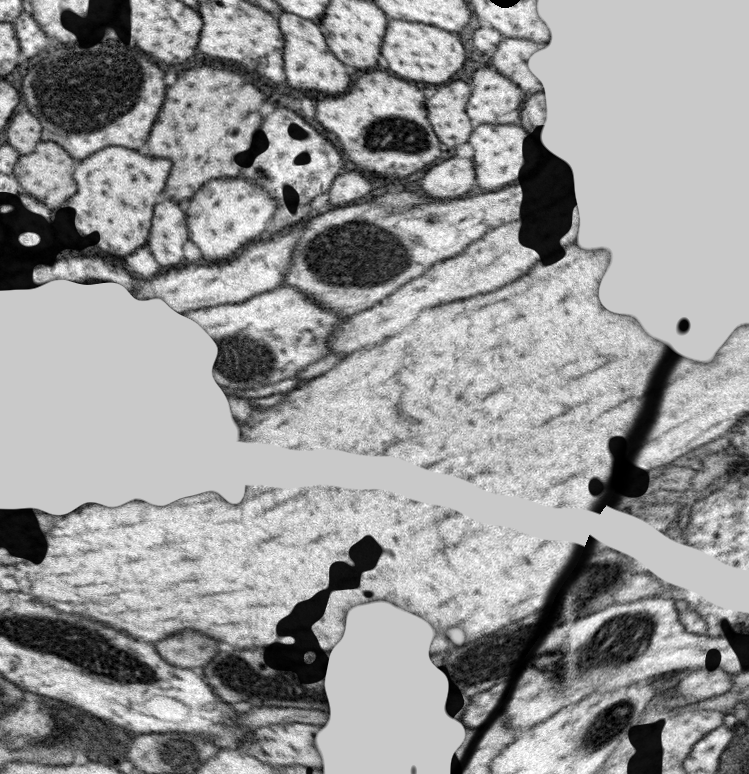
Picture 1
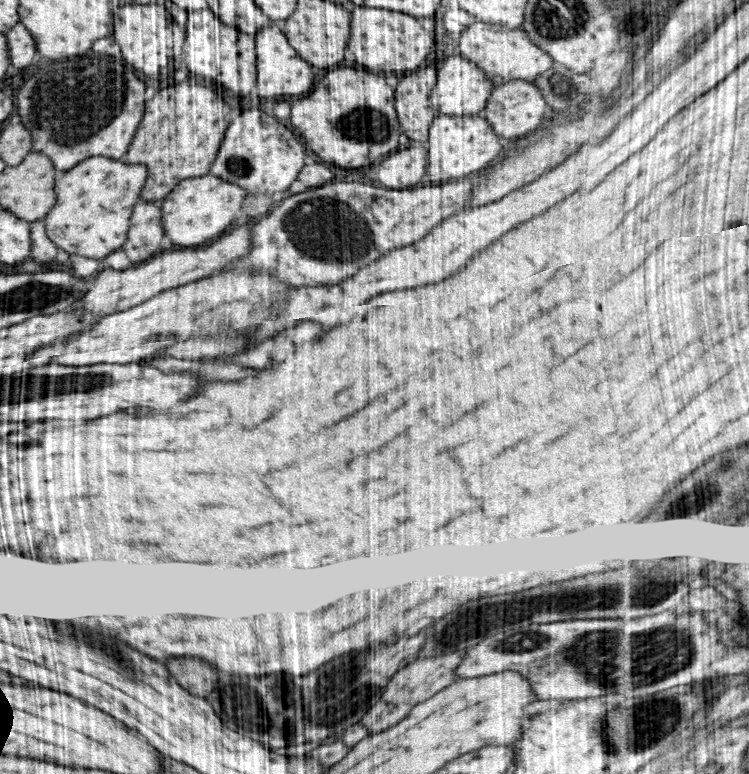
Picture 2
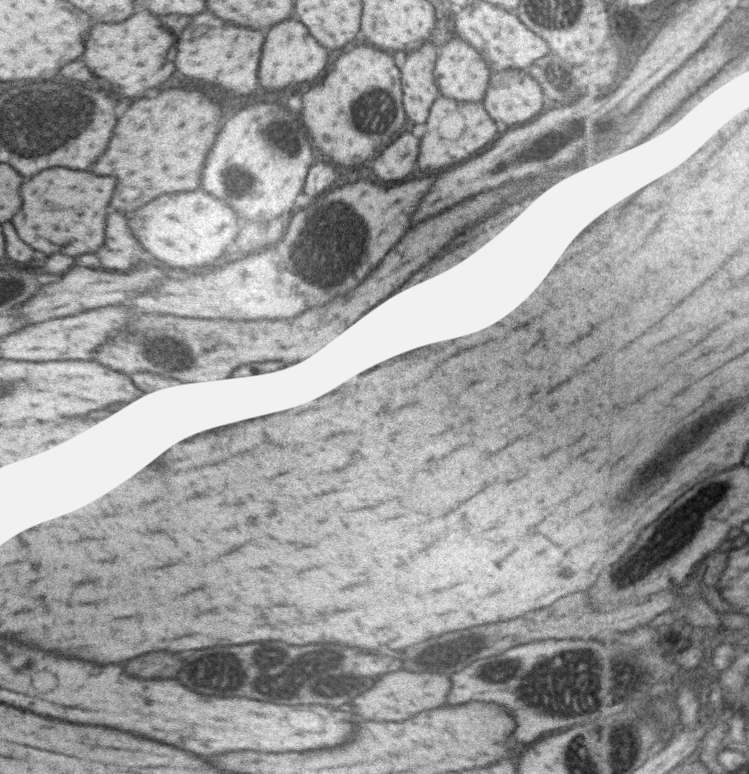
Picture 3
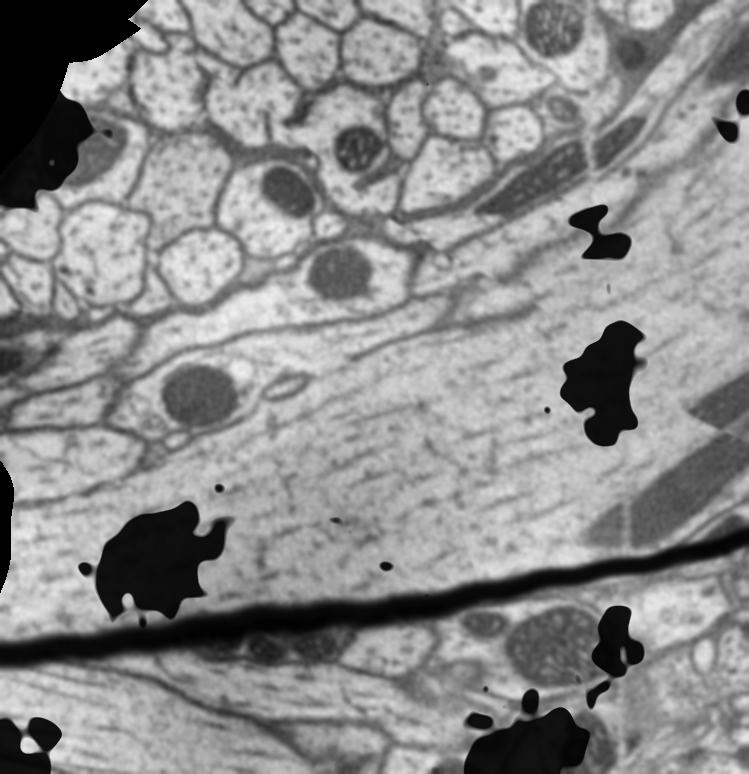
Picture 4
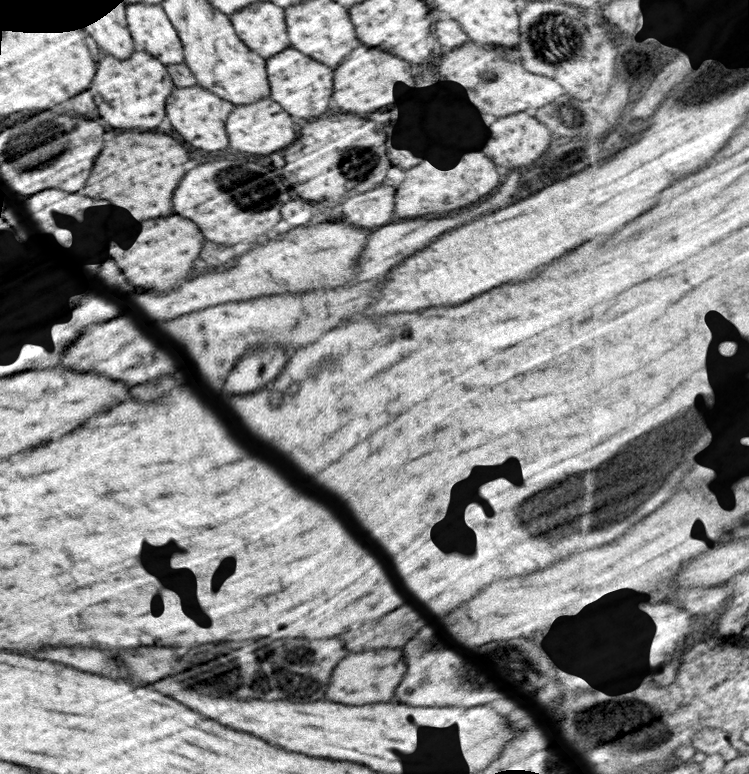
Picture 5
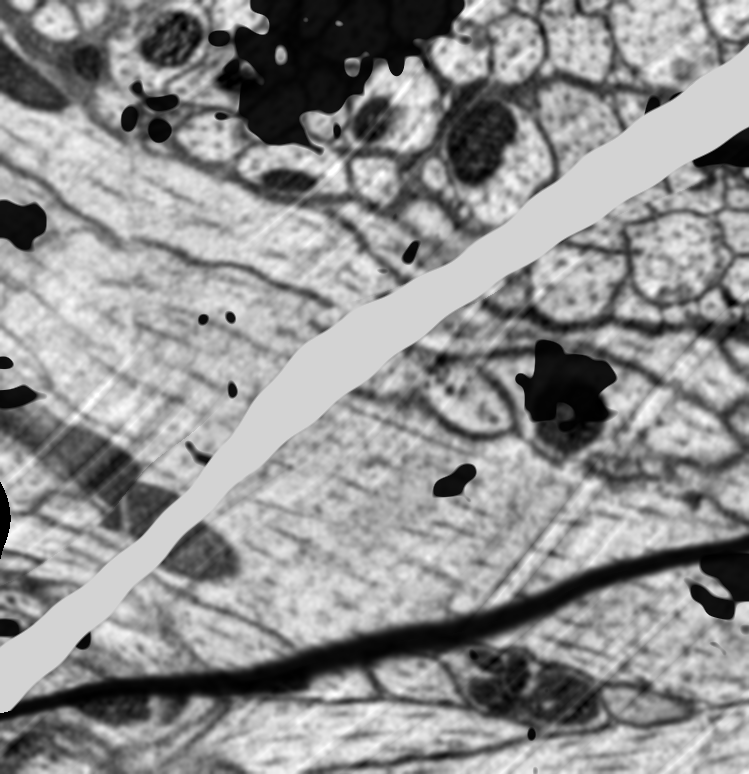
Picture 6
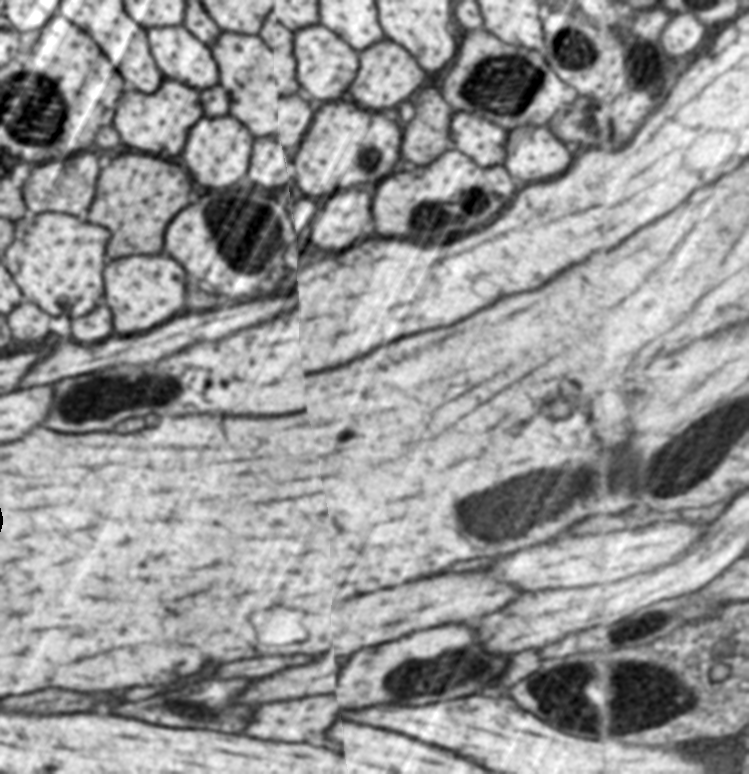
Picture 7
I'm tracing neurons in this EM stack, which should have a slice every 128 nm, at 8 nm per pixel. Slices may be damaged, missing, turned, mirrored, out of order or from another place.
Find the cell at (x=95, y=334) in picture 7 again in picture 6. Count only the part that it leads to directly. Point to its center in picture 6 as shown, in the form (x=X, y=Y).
(x=626, y=305)

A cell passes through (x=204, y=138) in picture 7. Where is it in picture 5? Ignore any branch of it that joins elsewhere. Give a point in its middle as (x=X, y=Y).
(x=197, y=114)

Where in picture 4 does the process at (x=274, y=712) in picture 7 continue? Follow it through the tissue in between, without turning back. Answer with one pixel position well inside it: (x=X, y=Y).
(x=380, y=648)

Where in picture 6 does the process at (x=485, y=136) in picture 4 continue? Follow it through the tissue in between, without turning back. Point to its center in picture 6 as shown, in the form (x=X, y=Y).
(x=211, y=138)

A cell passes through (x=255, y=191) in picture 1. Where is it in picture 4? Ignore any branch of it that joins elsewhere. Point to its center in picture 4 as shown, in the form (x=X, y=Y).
(x=199, y=267)

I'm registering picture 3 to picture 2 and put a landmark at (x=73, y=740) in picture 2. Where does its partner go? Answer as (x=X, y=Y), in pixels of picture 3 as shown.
(x=28, y=763)

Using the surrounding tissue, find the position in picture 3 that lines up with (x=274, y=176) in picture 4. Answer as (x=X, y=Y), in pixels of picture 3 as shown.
(x=259, y=135)

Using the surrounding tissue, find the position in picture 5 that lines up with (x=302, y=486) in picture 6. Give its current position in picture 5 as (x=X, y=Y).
(x=436, y=436)

